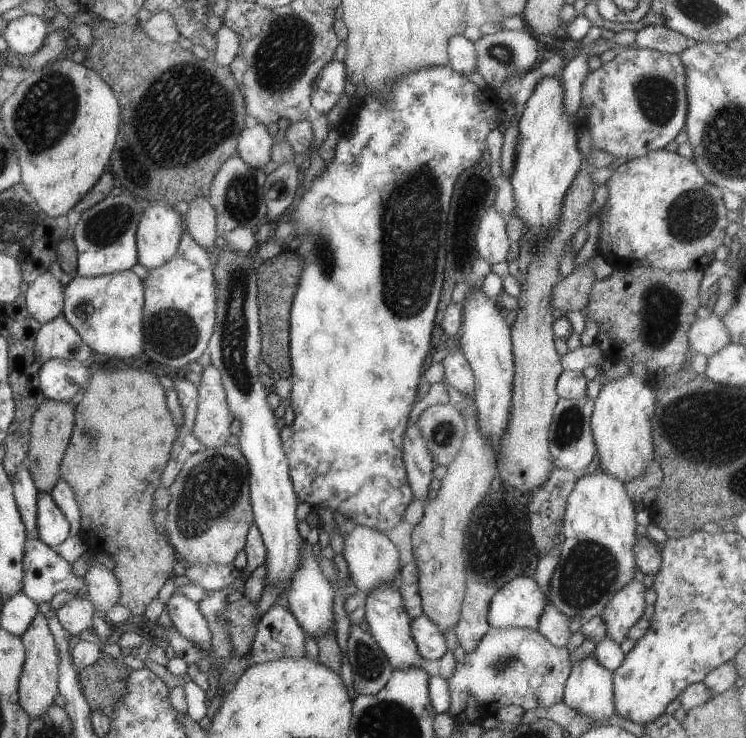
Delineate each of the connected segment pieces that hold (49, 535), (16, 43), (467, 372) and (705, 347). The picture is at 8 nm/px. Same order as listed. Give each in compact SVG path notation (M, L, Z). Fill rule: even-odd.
M38 491L36 504L36 538L52 549L61 544L68 533L68 522L48 492Z
M30 14L9 21L1 35L6 40L7 53L19 56L35 54L48 35L46 23L43 17Z
M449 344L447 346L449 353L442 359L444 378L457 392L463 395L471 395L474 389L471 367L459 349L451 352Z
M710 314L703 319L694 319L687 331L688 348L691 354L710 357L723 345L730 342L730 332L721 318Z

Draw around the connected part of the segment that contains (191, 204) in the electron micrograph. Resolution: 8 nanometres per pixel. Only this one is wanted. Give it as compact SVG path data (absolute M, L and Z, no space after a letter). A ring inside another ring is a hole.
M195 197L188 202L188 210L182 217L189 236L206 252L211 253L217 236L216 214L204 197Z

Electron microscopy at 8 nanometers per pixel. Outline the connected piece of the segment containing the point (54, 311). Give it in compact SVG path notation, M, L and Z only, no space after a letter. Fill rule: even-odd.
M49 271L34 278L25 291L25 306L29 316L40 325L62 314L64 286Z

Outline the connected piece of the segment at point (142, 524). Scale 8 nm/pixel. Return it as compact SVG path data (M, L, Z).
M127 368L127 370L96 370L90 376L88 382L89 385L84 390L81 400L74 406L72 433L70 434L67 446L65 447L62 459L60 460L59 474L60 478L71 487L73 496L77 501L81 513L81 531L79 532L79 536L81 537L84 546L86 546L86 551L94 556L101 553L111 558L113 562L111 573L115 575L120 588L117 604L126 606L133 616L140 615L145 610L146 604L158 596L157 592L159 592L161 586L165 584L165 580L173 574L171 567L173 566L175 559L178 558L174 549L168 542L167 537L158 534L155 531L153 521L151 521L151 516L155 513L152 503L153 492L155 492L155 488L159 486L161 470L165 468L165 464L167 464L167 460L169 460L169 450L171 450L171 445L178 436L178 430L172 420L172 414L169 414L169 409L166 405L165 390L159 386L157 376L153 376L153 374L149 374L149 372L143 372L143 370L135 370L135 368Z

